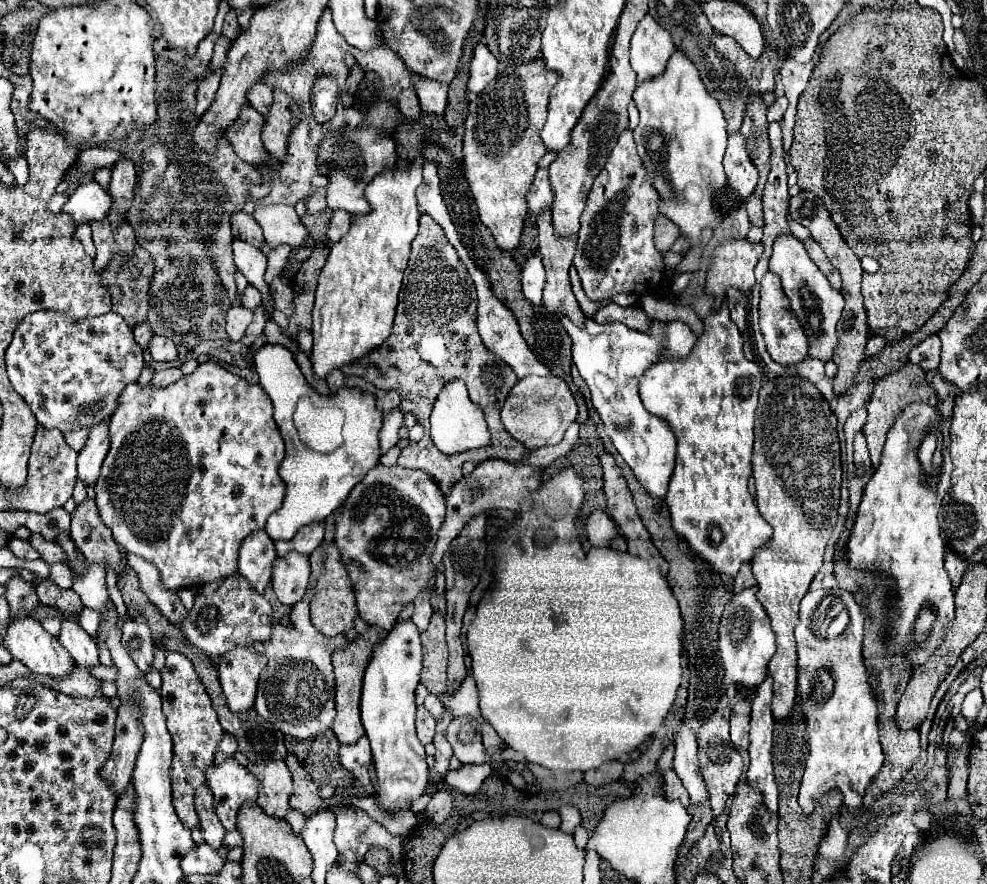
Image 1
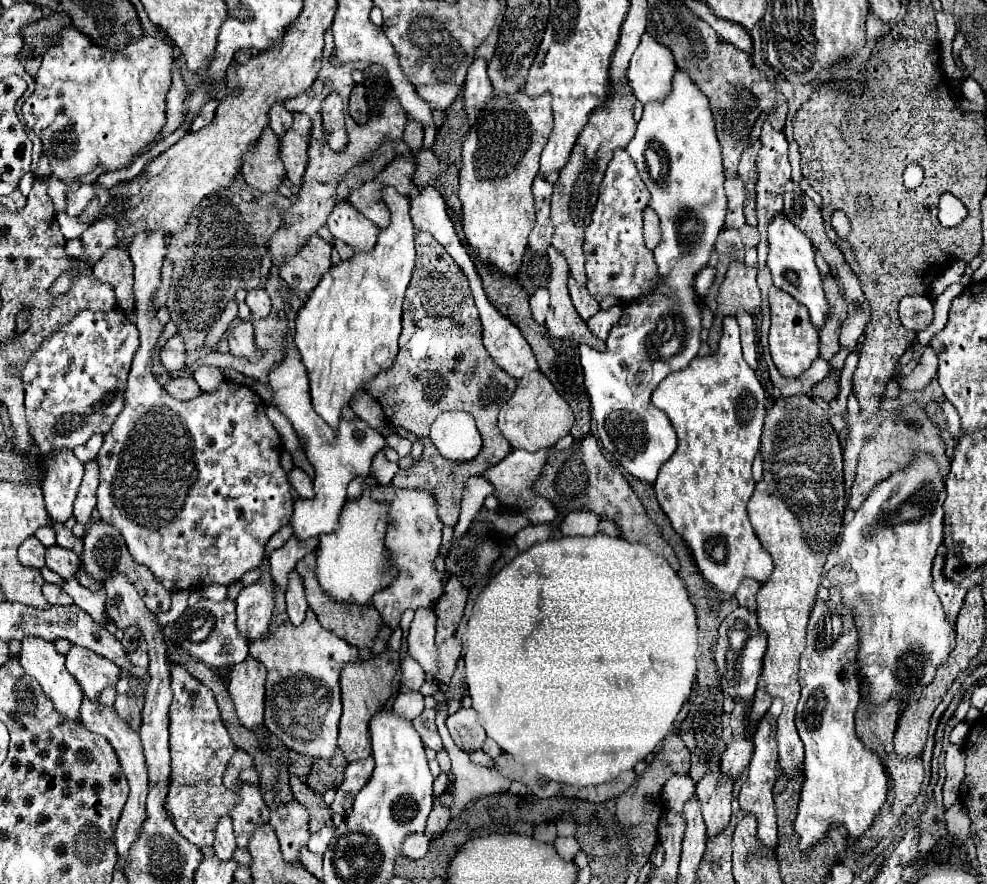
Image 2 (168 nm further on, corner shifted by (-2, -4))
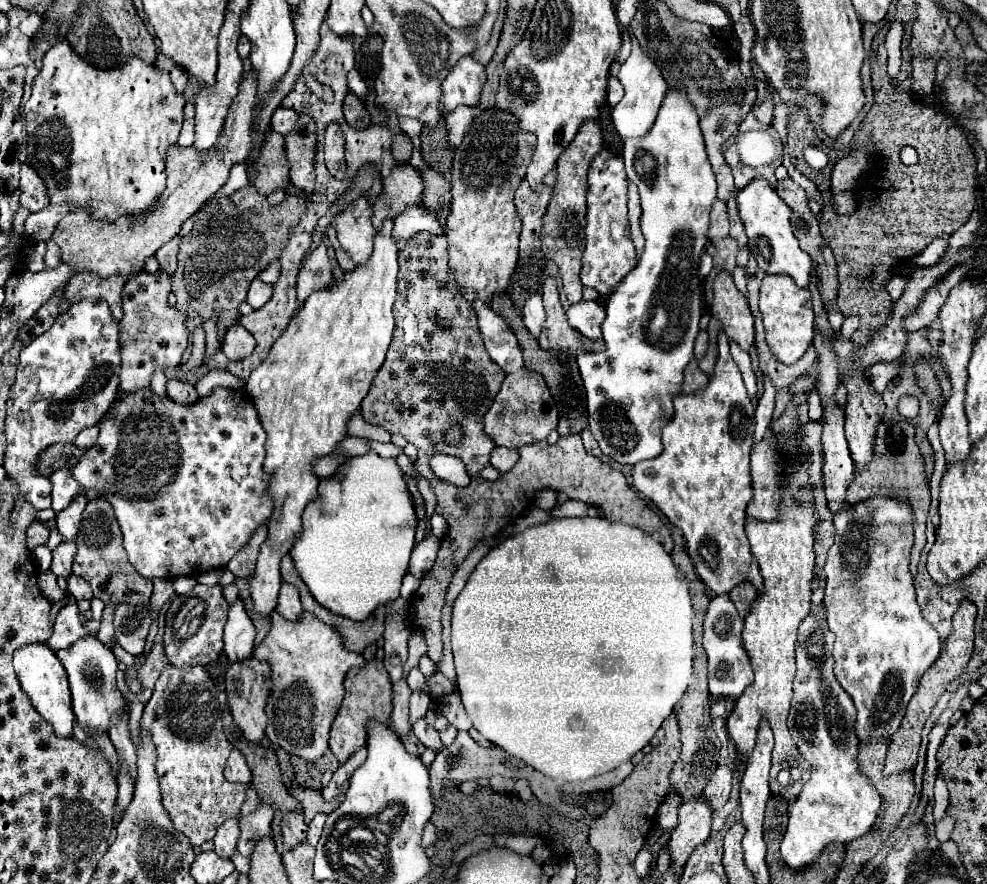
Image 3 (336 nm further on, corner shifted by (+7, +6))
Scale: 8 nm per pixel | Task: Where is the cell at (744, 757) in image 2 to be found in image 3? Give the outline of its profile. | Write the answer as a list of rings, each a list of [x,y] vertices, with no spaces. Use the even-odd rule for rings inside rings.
[[[720,764],[720,766],[714,770],[714,776],[710,778],[710,782],[708,782],[708,786],[704,788],[702,796],[710,802],[710,806],[712,806],[714,810],[718,810],[718,808],[722,808],[722,806],[726,804],[730,790],[732,790],[732,772],[730,772],[728,766]]]

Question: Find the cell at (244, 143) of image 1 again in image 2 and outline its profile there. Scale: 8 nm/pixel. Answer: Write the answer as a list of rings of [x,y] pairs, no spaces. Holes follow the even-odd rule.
[[[265,128],[261,134],[261,140],[257,142],[257,148],[253,152],[245,154],[241,174],[245,182],[261,192],[275,192],[283,178],[285,168],[279,158],[279,138],[271,128]]]

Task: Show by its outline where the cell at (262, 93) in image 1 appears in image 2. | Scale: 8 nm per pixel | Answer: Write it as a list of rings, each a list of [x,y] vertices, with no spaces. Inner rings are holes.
[[[275,104],[271,108],[269,116],[271,116],[271,124],[269,126],[271,126],[271,130],[277,136],[283,136],[291,128],[291,124],[293,124],[293,114],[283,104]]]

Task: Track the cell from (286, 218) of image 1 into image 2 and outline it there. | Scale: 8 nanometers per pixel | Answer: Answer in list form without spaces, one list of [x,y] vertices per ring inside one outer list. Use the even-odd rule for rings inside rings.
[[[313,236],[299,250],[297,256],[283,260],[281,278],[289,284],[289,288],[295,294],[307,298],[329,268],[331,268],[331,246],[323,238]]]

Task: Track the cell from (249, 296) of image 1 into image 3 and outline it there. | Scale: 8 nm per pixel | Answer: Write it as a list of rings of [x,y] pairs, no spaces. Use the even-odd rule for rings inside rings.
[[[254,278],[250,288],[248,288],[248,296],[246,296],[246,302],[252,306],[252,308],[262,308],[272,296],[272,286]]]

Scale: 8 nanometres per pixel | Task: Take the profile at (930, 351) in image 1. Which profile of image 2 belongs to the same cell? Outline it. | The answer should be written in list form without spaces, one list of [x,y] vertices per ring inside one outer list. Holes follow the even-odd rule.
[[[927,346],[923,356],[921,356],[921,362],[917,364],[917,368],[909,376],[897,376],[897,384],[905,390],[921,390],[931,382],[931,378],[937,372],[937,366],[939,366],[937,354],[933,352],[931,346]]]

